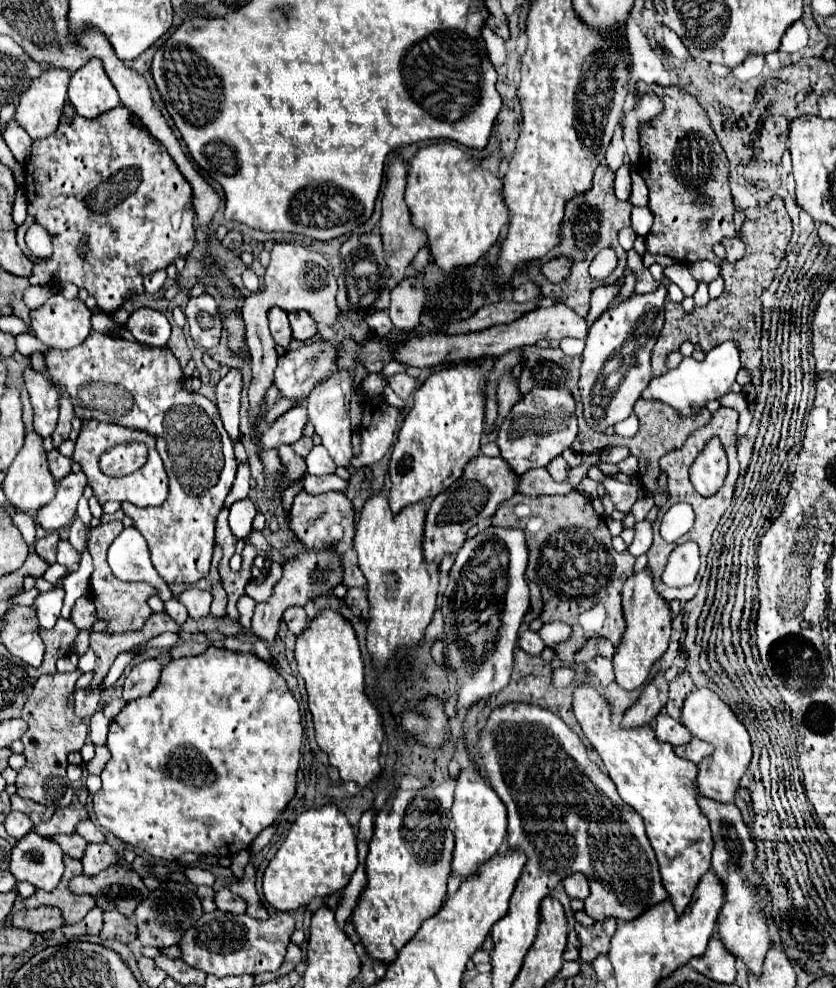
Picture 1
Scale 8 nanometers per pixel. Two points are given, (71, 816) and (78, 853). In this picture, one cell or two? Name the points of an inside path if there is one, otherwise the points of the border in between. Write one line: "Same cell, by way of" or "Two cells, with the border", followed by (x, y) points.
Two cells, with the border (53, 836), (76, 832)

